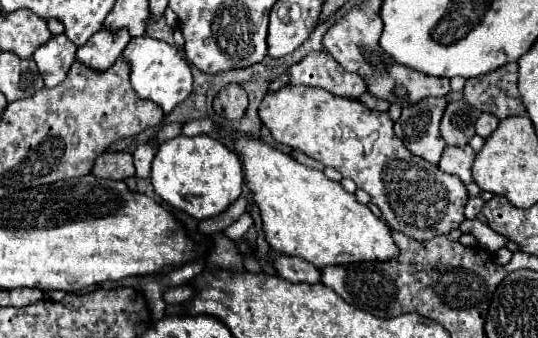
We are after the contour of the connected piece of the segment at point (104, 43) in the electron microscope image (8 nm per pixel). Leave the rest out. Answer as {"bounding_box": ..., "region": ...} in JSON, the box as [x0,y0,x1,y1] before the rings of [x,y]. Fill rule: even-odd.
{"bounding_box":[78,30,130,72],"region":[[[100,30],[84,46],[78,48],[78,60],[96,72],[104,72],[116,62],[128,42],[130,34],[126,30],[120,30],[116,34]]]}

